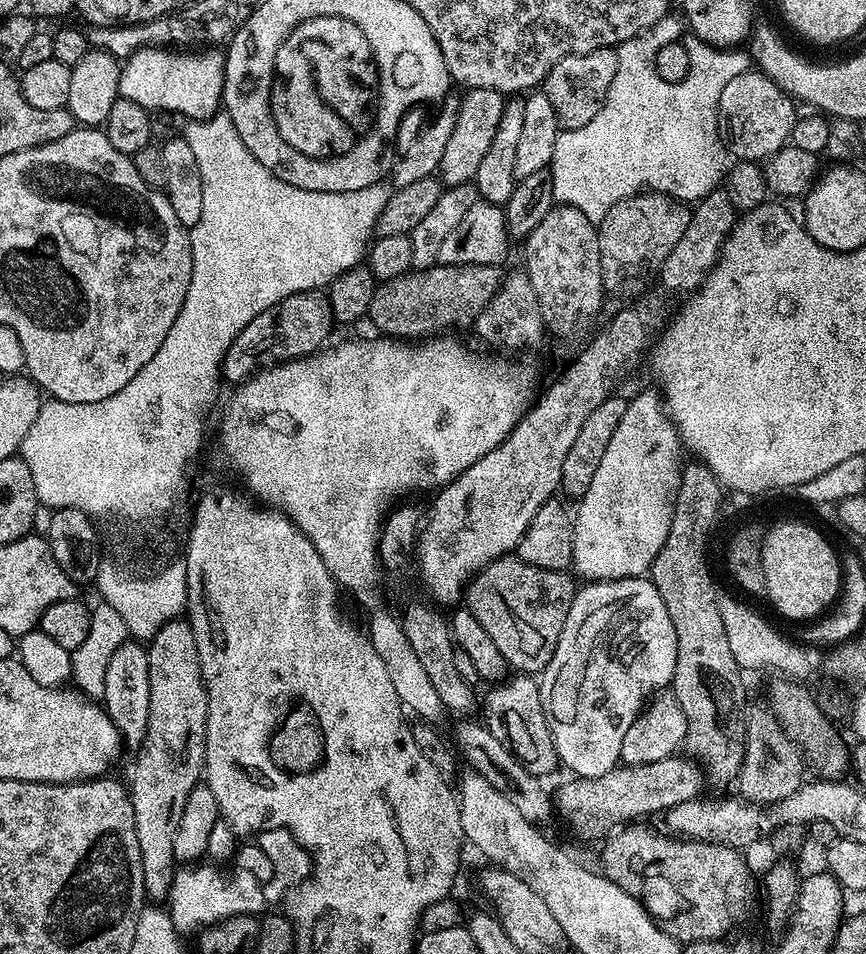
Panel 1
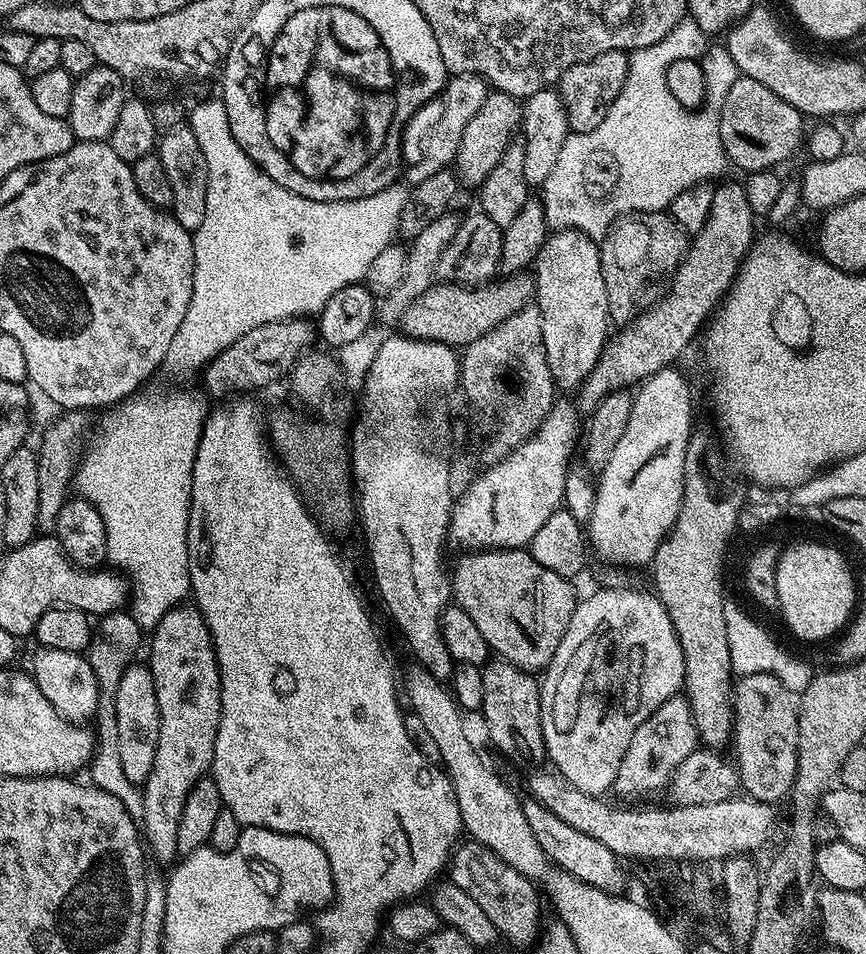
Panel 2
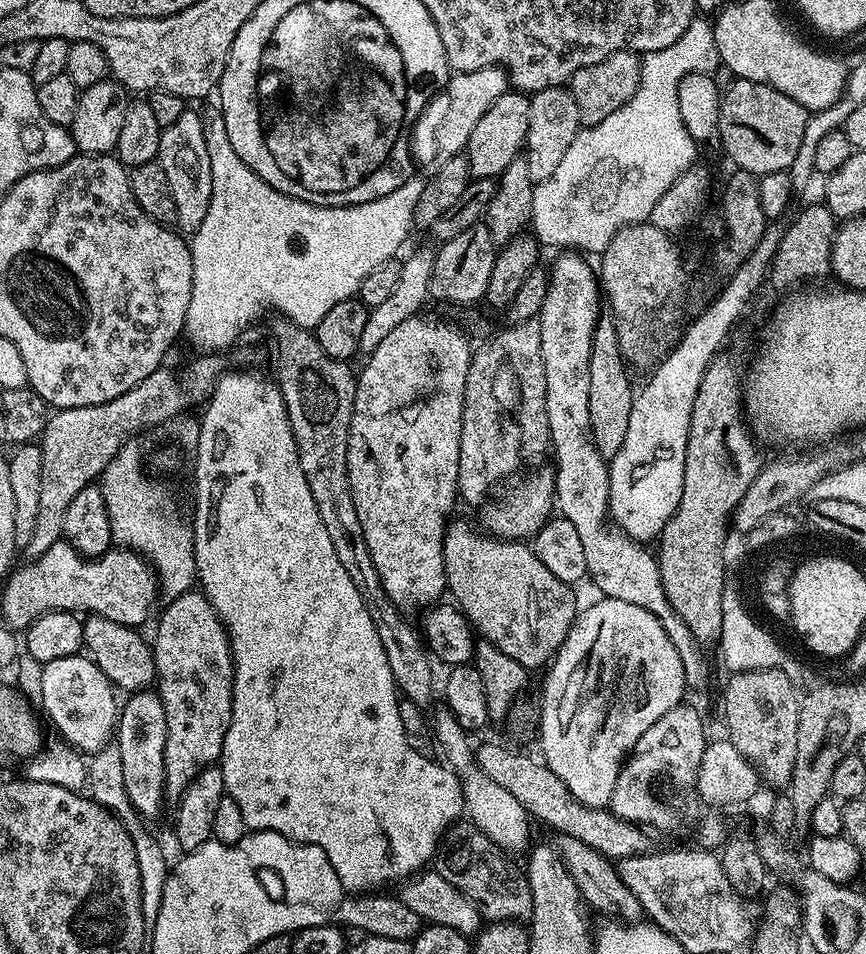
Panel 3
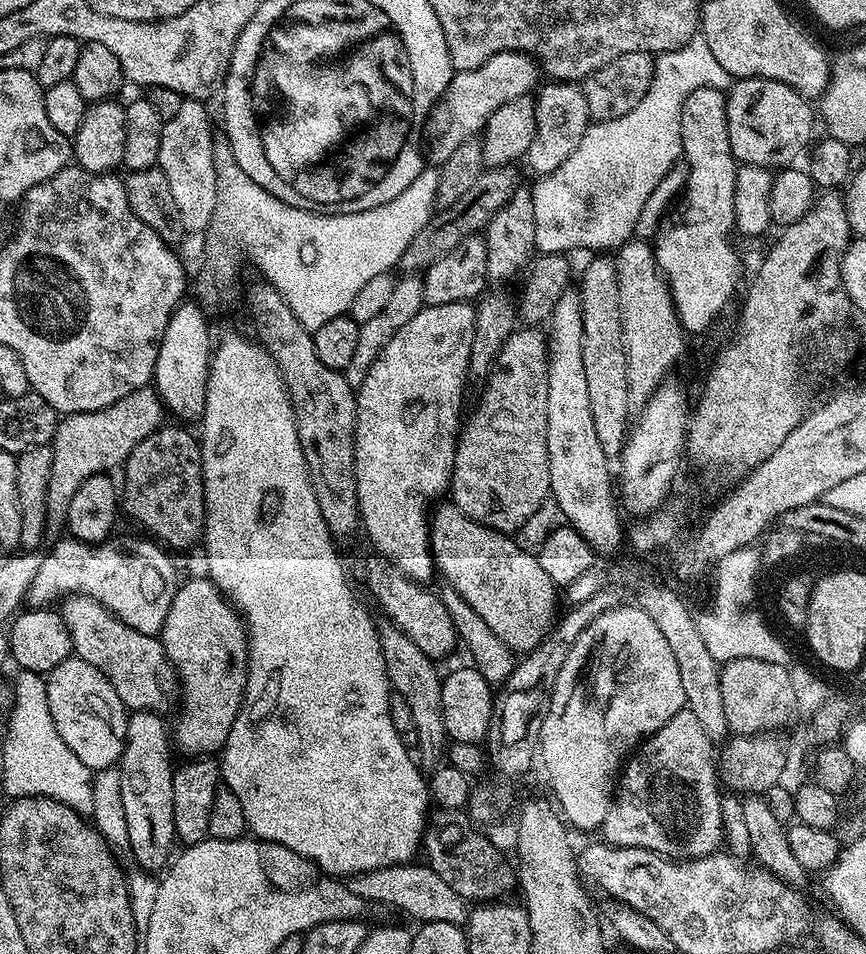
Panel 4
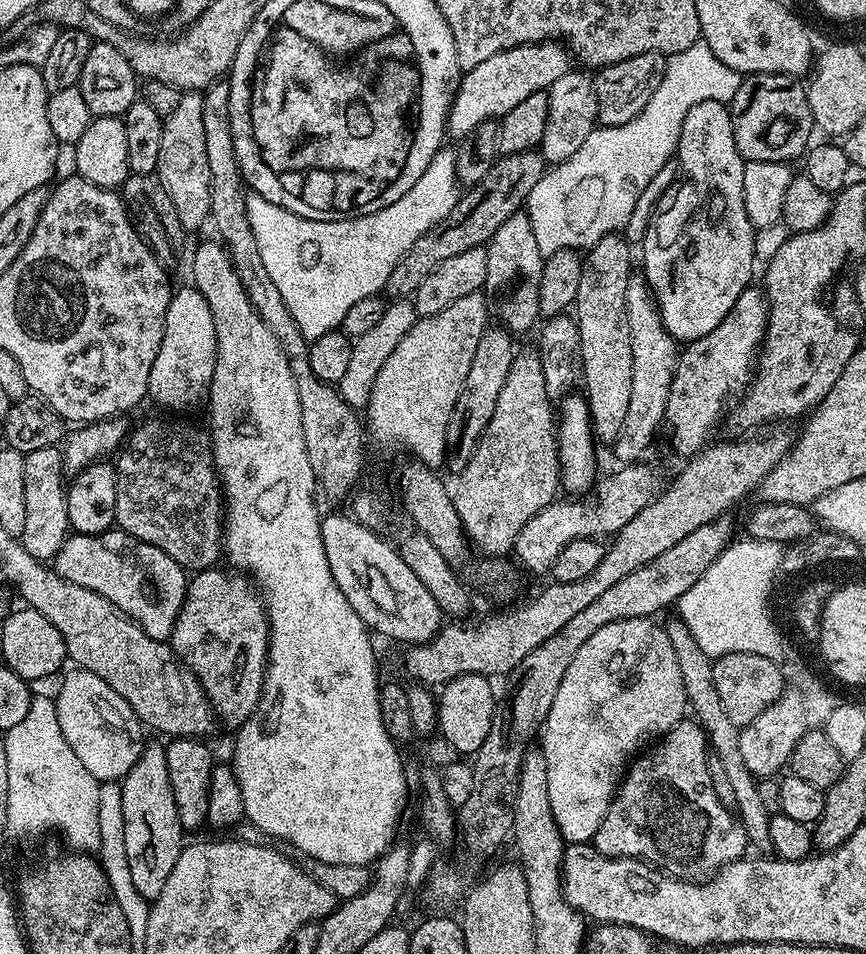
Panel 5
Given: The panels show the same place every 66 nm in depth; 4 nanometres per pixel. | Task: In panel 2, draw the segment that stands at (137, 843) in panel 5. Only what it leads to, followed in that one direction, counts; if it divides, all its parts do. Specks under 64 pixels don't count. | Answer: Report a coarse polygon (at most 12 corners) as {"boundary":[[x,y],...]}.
{"boundary":[[129,665],[115,696],[122,771],[140,786],[154,766],[158,694]]}

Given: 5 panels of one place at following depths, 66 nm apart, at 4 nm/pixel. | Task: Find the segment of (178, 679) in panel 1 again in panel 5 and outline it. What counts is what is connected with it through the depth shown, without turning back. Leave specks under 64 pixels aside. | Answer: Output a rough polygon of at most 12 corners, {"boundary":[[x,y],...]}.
{"boundary":[[189,579],[170,645],[235,730],[264,694],[255,583]]}

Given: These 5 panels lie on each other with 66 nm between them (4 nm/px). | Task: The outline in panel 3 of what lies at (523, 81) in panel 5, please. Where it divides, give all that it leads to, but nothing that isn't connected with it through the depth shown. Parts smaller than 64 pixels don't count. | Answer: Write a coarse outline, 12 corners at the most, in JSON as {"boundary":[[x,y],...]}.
{"boundary":[[497,66],[452,72],[429,173],[461,155],[509,91]]}

